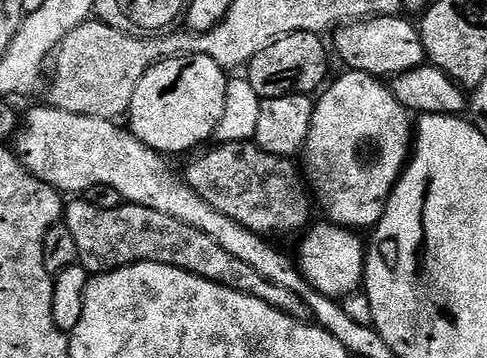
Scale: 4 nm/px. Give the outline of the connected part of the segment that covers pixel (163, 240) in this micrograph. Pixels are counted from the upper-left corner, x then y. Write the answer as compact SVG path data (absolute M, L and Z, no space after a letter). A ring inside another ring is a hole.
M82 198L73 200L76 201L73 204L71 201L64 209L62 223L68 227L78 246L76 258L79 267L84 267L88 274L113 272L142 262L158 262L162 266L186 270L250 298L258 298L266 302L266 306L274 306L274 310L295 320L309 319L306 302L302 302L298 294L290 294L290 290L262 278L262 274L246 266L246 262L222 250L222 246L218 246L210 234L202 234L202 230L194 230L194 226L186 226L186 222L178 222L178 218L158 214L158 210L150 210L146 206L121 202L114 210L98 210L98 206L90 206L90 202Z

